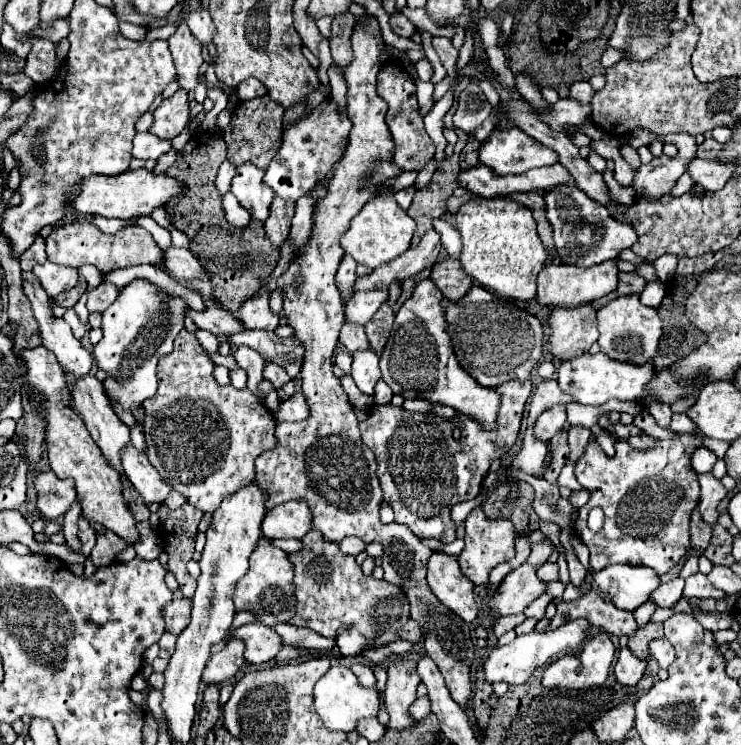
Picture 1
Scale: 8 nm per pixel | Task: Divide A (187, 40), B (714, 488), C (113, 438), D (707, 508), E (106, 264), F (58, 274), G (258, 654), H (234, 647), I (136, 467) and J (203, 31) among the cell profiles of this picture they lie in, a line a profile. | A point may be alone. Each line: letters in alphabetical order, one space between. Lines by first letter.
A
B D
C
E
F
G
H
I
J

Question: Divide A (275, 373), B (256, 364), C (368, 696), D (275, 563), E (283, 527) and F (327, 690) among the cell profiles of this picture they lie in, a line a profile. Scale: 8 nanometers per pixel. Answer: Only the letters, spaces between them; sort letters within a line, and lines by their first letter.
A
B
C F
D
E

